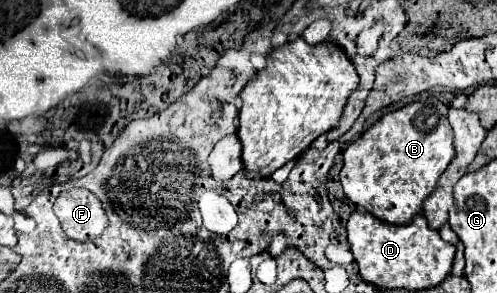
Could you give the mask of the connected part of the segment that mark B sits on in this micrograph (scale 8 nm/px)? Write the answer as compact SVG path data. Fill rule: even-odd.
M429 98L379 118L343 154L345 166L339 180L345 196L387 224L409 224L423 210L423 200L433 192L439 176L455 156L447 110L447 104Z

